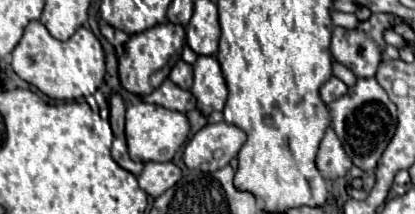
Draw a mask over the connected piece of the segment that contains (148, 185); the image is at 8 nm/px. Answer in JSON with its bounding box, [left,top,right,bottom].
[138,163,182,197]

